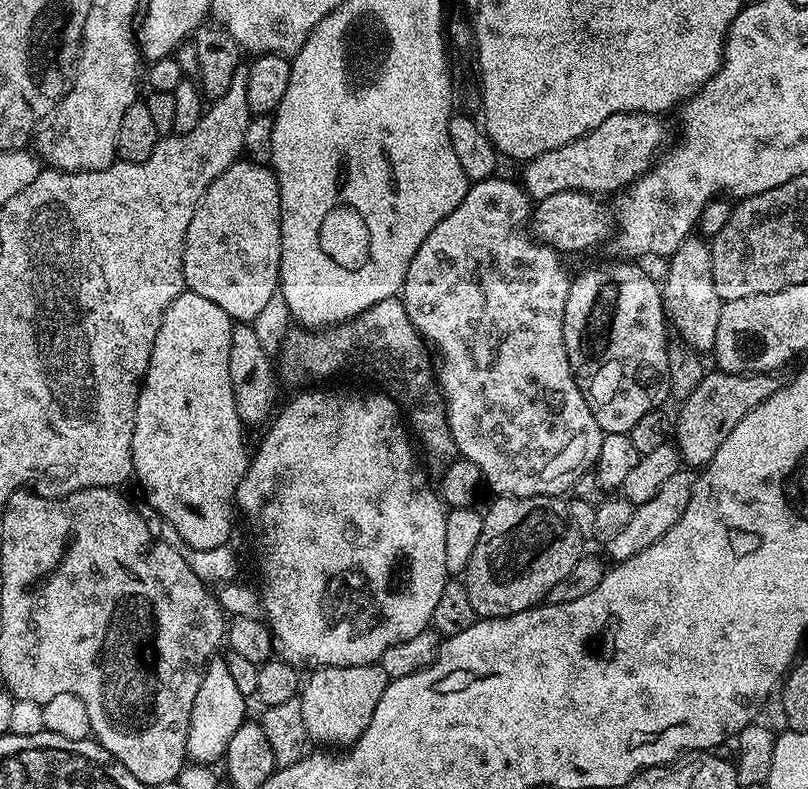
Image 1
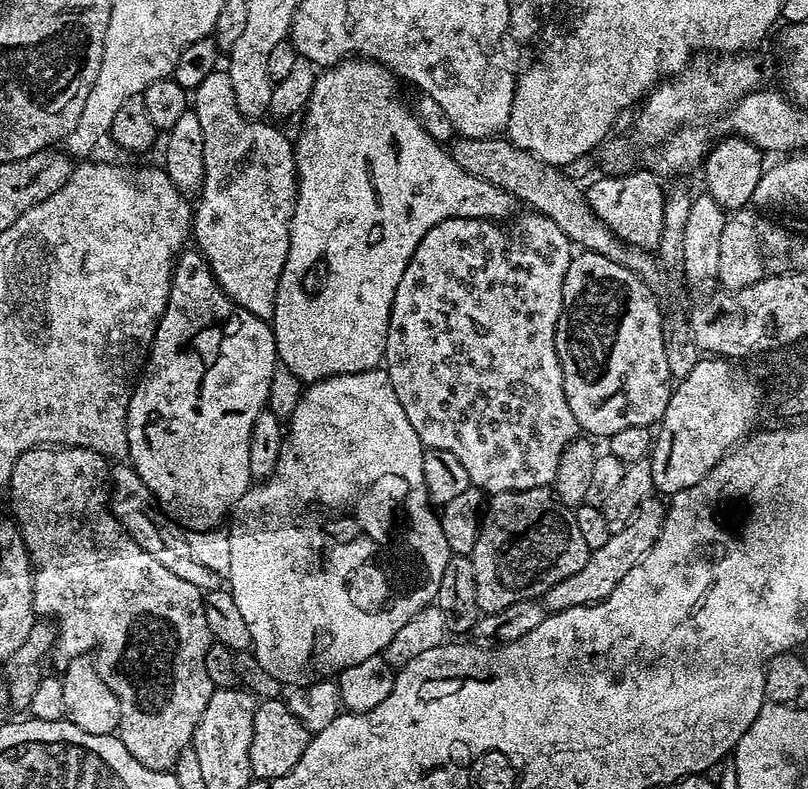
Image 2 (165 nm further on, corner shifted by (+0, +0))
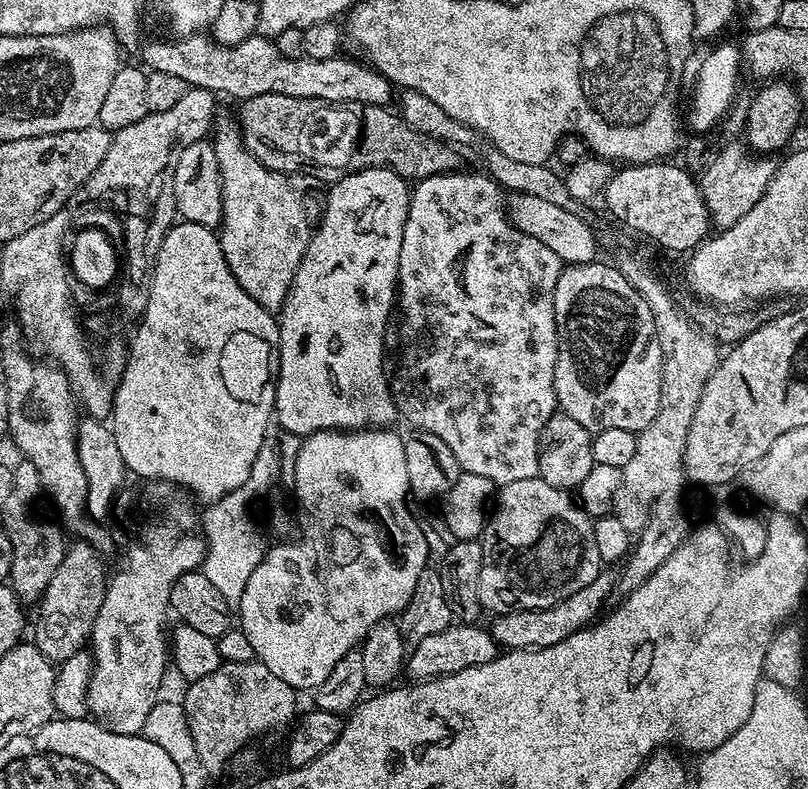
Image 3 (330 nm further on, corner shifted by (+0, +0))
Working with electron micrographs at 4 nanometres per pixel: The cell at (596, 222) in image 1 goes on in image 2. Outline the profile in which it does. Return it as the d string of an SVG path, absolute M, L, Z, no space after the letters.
M629 170L623 174L604 174L601 180L587 185L588 204L602 223L614 233L619 240L630 246L656 250L662 236L664 198L661 177L651 170L635 172Z

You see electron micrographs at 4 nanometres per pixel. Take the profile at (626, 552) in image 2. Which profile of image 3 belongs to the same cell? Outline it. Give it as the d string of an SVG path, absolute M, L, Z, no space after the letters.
M601 570L590 586L582 586L570 598L562 598L549 608L535 608L521 612L501 612L491 617L490 631L501 649L513 648L545 648L554 646L554 642L562 642L562 638L570 638L578 630L588 627L601 613L604 599L618 588L618 576L615 571Z

